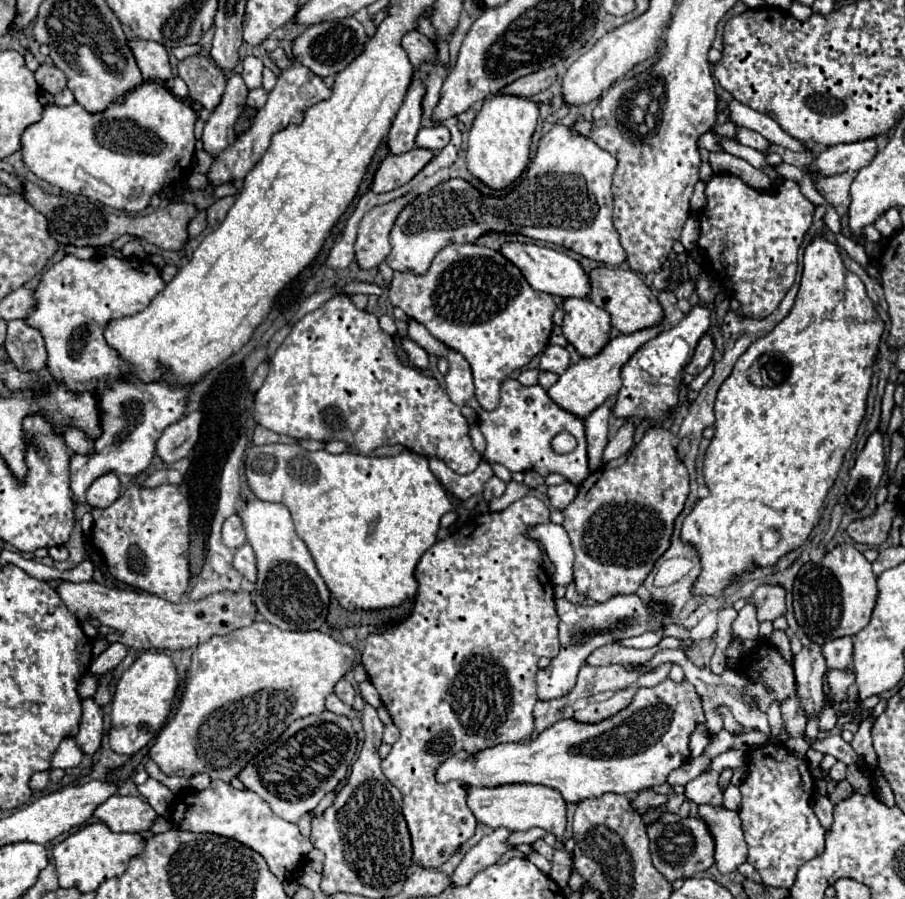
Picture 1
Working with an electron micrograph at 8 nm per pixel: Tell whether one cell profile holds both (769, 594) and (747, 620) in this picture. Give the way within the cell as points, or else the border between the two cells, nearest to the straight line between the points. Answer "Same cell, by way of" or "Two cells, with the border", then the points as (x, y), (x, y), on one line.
Two cells, with the border (749, 600), (756, 606), (757, 616), (759, 617), (759, 622), (761, 622)

